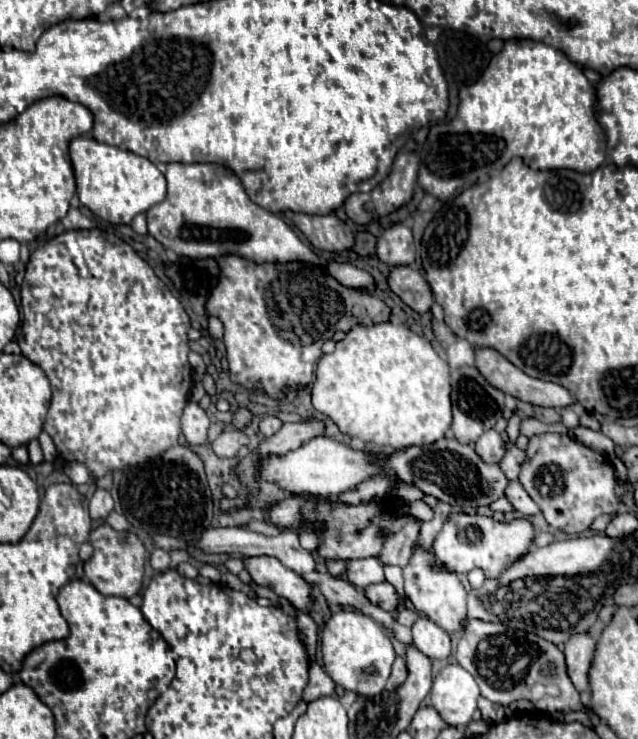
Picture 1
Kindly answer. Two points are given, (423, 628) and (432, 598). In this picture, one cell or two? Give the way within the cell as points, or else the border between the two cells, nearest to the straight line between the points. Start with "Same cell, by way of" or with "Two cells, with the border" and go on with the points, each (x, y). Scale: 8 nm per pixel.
Two cells, with the border (419, 615), (425, 615), (429, 620), (435, 622), (437, 626), (443, 628), (445, 632), (452, 635), (454, 639)

